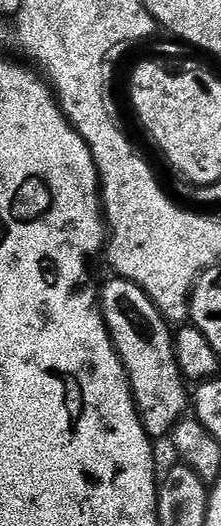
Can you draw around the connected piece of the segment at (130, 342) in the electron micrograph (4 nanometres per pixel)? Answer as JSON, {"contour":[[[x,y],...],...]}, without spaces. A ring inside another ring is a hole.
{"contour":[[[112,278],[99,288],[99,303],[101,313],[105,319],[107,330],[113,339],[115,350],[121,356],[123,366],[129,375],[129,381],[133,387],[133,397],[137,400],[137,411],[141,414],[141,421],[151,438],[157,436],[168,437],[178,422],[186,419],[191,408],[191,388],[185,376],[179,370],[179,362],[175,358],[175,346],[173,345],[174,329],[168,320],[162,316],[160,310],[147,298],[147,294],[135,282]]]}

